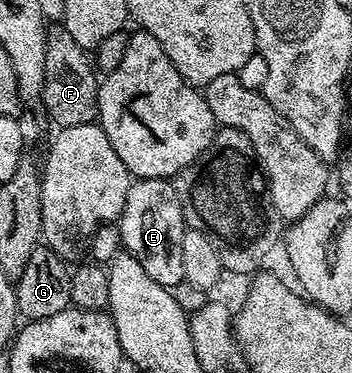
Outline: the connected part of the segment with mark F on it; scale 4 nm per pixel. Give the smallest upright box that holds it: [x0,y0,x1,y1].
[41,23,99,129]

